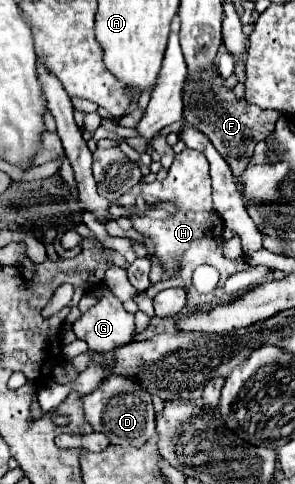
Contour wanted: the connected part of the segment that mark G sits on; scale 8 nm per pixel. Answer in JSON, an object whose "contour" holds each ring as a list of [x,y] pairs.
{"contour":[[[108,292],[96,306],[82,314],[72,330],[78,340],[84,340],[92,352],[110,352],[134,340],[134,314],[126,312],[122,302]]]}

